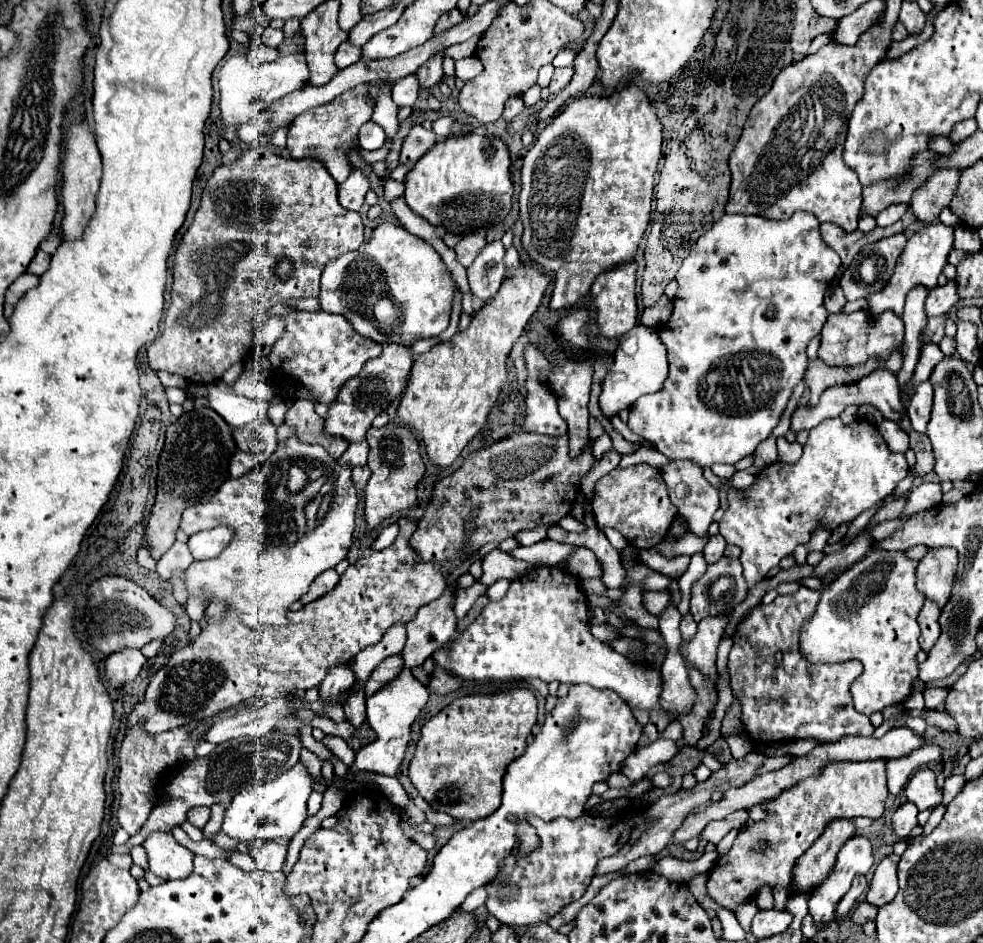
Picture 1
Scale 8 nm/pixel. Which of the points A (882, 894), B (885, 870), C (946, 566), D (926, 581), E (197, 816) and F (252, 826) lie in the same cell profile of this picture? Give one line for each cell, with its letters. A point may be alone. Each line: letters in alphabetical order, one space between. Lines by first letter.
A B
C D
E
F

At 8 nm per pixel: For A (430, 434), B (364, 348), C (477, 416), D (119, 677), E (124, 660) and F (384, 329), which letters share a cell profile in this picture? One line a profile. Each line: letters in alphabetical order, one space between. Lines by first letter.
A C
B
D E
F

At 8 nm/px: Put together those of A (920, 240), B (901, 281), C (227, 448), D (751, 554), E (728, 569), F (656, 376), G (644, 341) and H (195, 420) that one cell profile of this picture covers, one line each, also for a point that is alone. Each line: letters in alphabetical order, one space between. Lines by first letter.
A B
C H
D
E
F G

